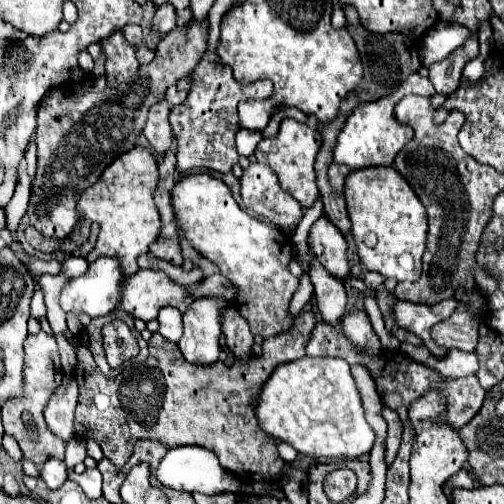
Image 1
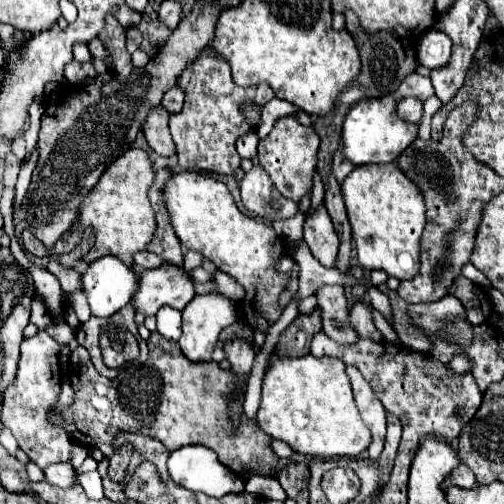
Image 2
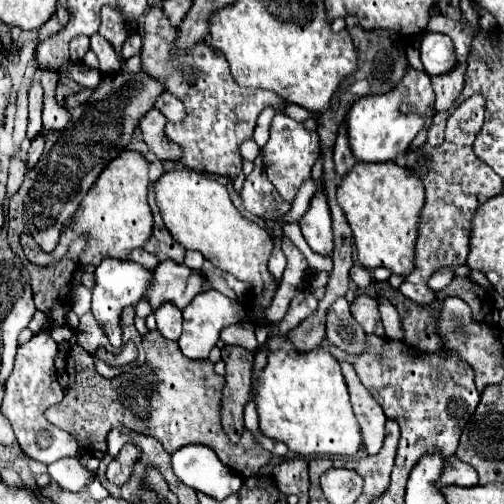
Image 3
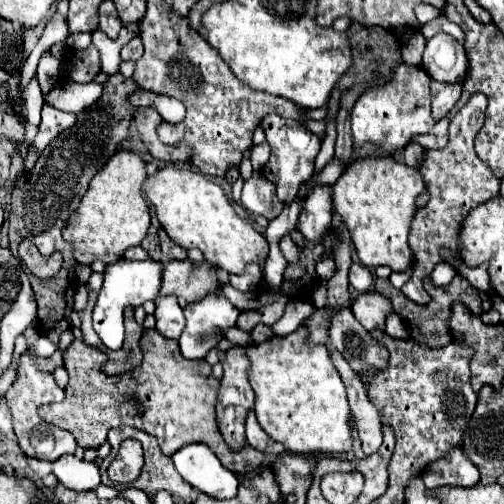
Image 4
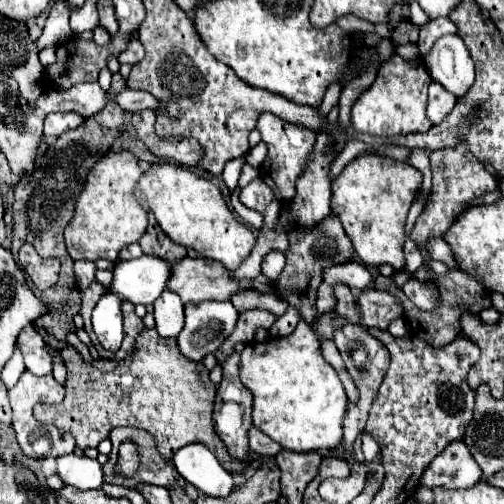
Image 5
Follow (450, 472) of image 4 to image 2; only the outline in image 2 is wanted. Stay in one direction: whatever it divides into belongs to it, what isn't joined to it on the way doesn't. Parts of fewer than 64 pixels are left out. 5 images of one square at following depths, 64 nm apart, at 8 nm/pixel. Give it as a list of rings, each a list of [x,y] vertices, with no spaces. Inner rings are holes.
[[[460,464],[458,468],[452,470],[452,474],[446,478],[440,488],[448,490],[450,486],[460,486],[460,488],[472,488],[476,484],[476,478],[472,476],[472,470],[466,464]]]

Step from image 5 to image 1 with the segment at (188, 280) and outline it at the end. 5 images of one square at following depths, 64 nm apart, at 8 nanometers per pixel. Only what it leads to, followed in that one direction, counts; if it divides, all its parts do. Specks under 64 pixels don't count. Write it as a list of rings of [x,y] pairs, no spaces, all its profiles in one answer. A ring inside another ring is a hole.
[[[138,270],[134,276],[122,282],[116,310],[148,322],[158,316],[160,308],[180,306],[184,296],[188,296],[188,290],[174,284],[164,272]]]

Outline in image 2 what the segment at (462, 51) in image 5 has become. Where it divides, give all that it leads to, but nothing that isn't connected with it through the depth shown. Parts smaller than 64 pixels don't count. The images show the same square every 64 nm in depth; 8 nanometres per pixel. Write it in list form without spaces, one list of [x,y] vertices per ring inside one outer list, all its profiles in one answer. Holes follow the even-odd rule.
[[[436,28],[422,34],[418,42],[418,62],[430,70],[444,66],[452,54],[452,38]]]

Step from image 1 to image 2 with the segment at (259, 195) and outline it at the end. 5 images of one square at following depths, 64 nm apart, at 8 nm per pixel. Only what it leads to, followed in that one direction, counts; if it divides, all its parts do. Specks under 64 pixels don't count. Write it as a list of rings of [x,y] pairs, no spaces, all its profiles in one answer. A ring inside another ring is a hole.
[[[252,166],[240,182],[242,202],[246,210],[266,220],[286,220],[298,214],[298,204],[280,196],[268,172],[262,166]]]

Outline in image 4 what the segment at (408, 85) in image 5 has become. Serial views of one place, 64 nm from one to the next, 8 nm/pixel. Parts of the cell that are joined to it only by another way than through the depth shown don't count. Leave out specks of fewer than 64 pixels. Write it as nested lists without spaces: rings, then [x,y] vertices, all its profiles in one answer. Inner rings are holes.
[[[402,64],[400,68],[396,68],[396,80],[392,80],[392,84],[388,84],[388,88],[374,88],[372,92],[364,92],[354,108],[352,108],[352,138],[356,146],[364,146],[364,144],[372,144],[376,148],[380,148],[386,156],[392,156],[396,150],[404,150],[406,144],[412,140],[412,136],[418,134],[426,134],[432,130],[434,120],[432,120],[432,112],[430,112],[430,76],[424,72],[424,68],[418,66],[408,66]]]

